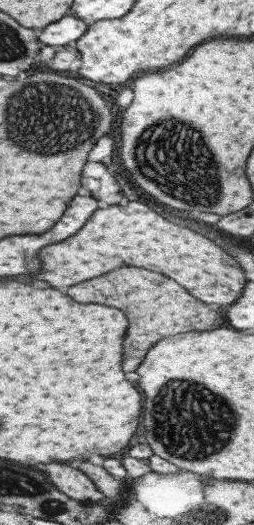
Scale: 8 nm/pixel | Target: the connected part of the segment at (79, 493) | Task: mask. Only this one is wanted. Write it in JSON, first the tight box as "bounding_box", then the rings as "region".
{"bounding_box":[44,463,104,502],"region":[[[50,463],[44,465],[44,471],[48,473],[52,485],[70,499],[80,502],[104,500],[91,479],[88,479],[84,473],[80,473],[78,469],[70,469],[60,463]]]}

